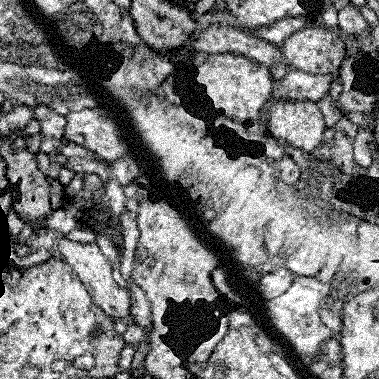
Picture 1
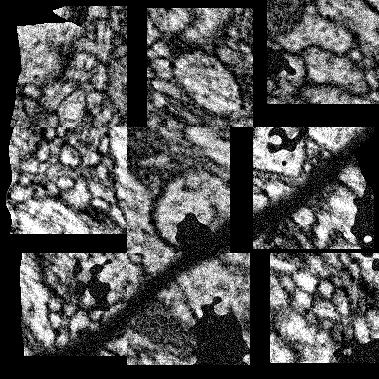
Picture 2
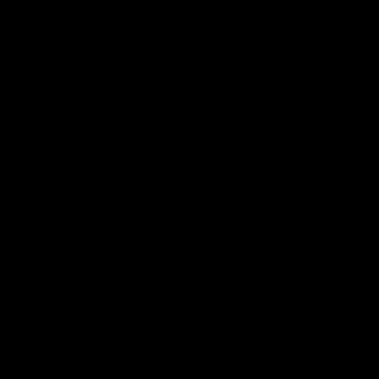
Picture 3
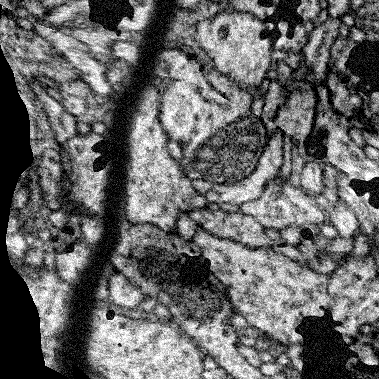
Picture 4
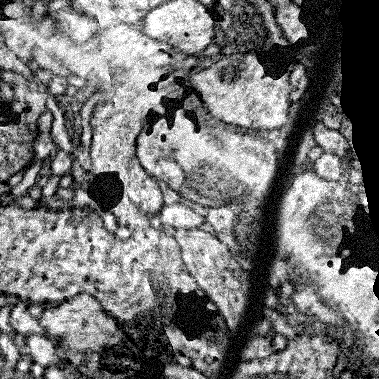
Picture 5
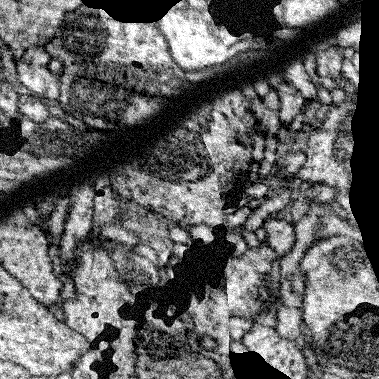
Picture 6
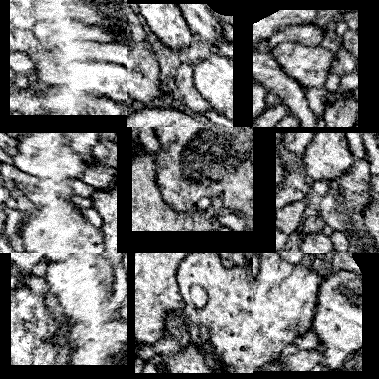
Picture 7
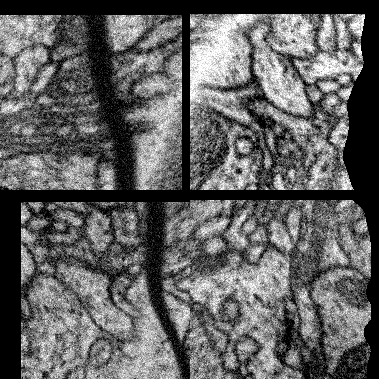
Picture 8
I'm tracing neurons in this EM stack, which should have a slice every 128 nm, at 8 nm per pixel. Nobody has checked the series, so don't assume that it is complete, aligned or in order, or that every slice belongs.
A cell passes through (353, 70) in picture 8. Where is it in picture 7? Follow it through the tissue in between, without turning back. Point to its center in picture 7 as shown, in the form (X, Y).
(295, 139)

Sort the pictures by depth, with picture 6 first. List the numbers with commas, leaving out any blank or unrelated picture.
6, 8, 1, 7, 4, 2, 5

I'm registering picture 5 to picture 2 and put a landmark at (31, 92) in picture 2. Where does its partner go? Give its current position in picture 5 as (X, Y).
(0, 75)

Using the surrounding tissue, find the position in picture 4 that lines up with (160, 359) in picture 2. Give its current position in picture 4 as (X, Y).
(178, 312)

